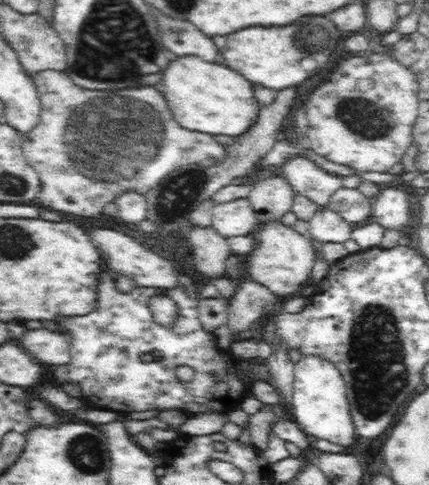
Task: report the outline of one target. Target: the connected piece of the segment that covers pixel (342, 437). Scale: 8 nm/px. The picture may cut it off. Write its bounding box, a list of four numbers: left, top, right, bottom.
[290,354,354,446]

